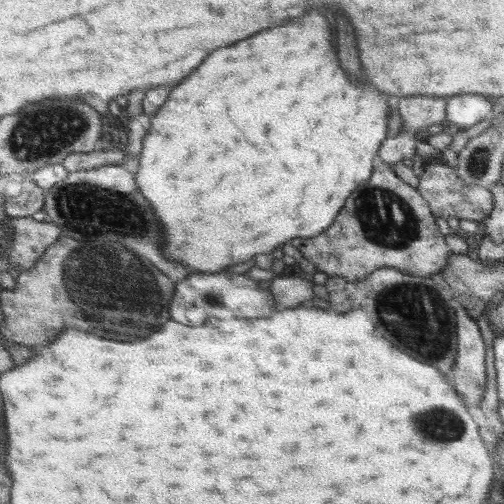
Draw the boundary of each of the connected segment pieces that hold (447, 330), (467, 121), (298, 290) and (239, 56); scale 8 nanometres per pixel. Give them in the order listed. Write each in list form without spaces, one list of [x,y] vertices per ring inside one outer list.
[[[382,267],[355,283],[330,275],[324,286],[330,294],[330,300],[323,304],[326,307],[336,312],[362,308],[368,313],[369,319],[378,324],[378,332],[382,332],[386,340],[394,340],[394,344],[398,344],[402,352],[410,352],[410,356],[418,354],[418,360],[433,364],[434,368],[441,369],[446,374],[453,370],[454,358],[457,356],[452,296],[430,277]]]
[[[462,94],[448,97],[445,123],[456,124],[460,130],[470,128],[490,117],[496,98],[480,94]]]
[[[278,275],[267,290],[275,296],[276,310],[282,311],[296,308],[306,301],[315,300],[312,288],[315,289],[316,285],[301,277],[279,277]]]
[[[316,10],[306,12],[306,16],[300,16],[298,20],[292,20],[282,28],[272,28],[260,32],[258,36],[250,36],[250,40],[242,40],[242,44],[220,48],[218,52],[214,52],[214,56],[210,56],[210,60],[206,60],[206,64],[202,64],[202,68],[198,68],[198,72],[194,72],[194,76],[188,76],[174,88],[174,92],[170,92],[164,106],[151,118],[151,127],[143,138],[141,155],[138,158],[139,168],[136,170],[137,187],[142,196],[150,200],[154,212],[158,212],[158,222],[162,224],[162,234],[166,238],[162,246],[162,254],[166,256],[166,260],[182,262],[200,272],[220,272],[222,268],[226,268],[226,264],[234,266],[238,262],[254,258],[256,254],[273,252],[272,248],[283,246],[292,238],[319,236],[327,231],[333,220],[344,210],[352,192],[370,178],[381,144],[387,139],[389,105],[386,101],[390,95],[372,86],[368,88],[366,82],[364,86],[352,84],[342,72],[336,48],[332,46],[332,38],[322,38],[322,14]]]

